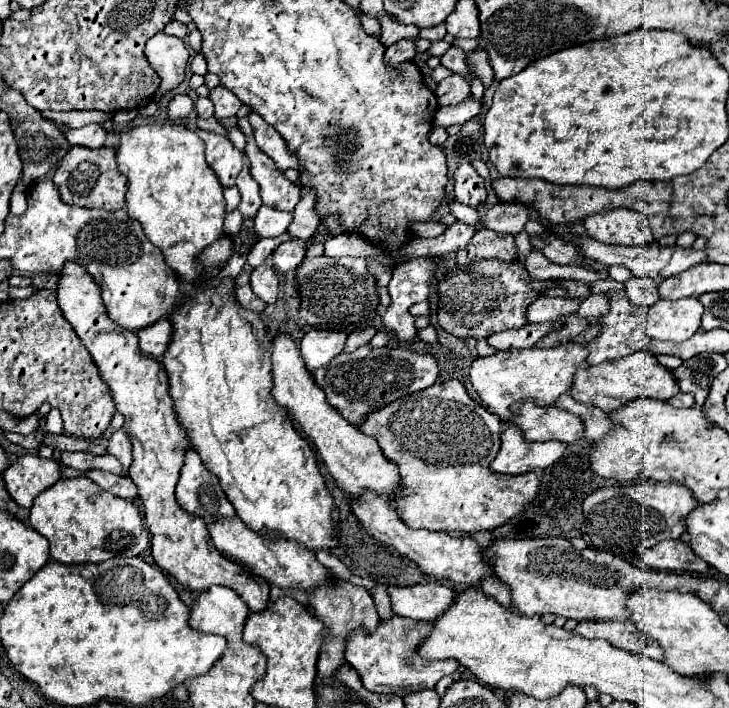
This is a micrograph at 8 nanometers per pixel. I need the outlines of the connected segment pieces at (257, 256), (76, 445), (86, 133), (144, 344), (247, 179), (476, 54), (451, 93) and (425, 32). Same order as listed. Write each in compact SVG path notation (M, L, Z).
M285 232L283 236L279 236L279 238L259 238L257 242L255 242L255 246L249 250L249 256L247 256L247 262L255 268L255 266L259 266L281 242L285 242L285 240L299 240L299 238L293 238L289 232Z
M43 434L43 446L51 446L57 448L61 452L65 450L81 450L81 452L91 452L91 454L105 454L107 450L95 442L87 442L87 440L79 440L73 436L65 436L65 434Z
M89 124L89 126L77 128L77 130L61 126L61 130L65 132L69 144L73 144L73 146L77 144L77 146L85 146L85 148L101 148L101 146L105 146L105 140L107 140L107 130L99 124Z
M167 318L157 320L149 328L143 328L141 332L137 332L139 348L147 356L161 358L163 352L167 350L167 344L171 344L171 332L173 332L173 328L171 328L171 322Z
M247 166L237 176L237 188L241 192L241 204L237 210L243 214L243 218L255 218L255 214L263 202L261 202L261 194L259 194L259 184L251 178Z
M479 48L479 50L471 50L467 52L467 64L471 66L471 70L475 72L475 76L479 76L485 84L485 88L493 82L493 68L489 64L489 56L487 56L487 50L485 48Z
M453 74L453 76L449 76L449 78L445 78L443 82L437 84L435 96L437 96L441 106L455 106L469 96L469 88L471 86L463 76Z
M439 24L439 26L433 26L433 28L421 28L421 30L419 30L419 38L427 38L427 40L431 40L431 42L443 40L445 34L447 34L447 32L445 32L445 24Z

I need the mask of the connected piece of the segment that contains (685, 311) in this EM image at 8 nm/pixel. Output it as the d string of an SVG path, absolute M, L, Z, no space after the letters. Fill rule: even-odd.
M695 296L675 302L661 298L647 310L645 332L649 338L683 342L697 332L701 326L701 316L703 304L699 304L699 298Z

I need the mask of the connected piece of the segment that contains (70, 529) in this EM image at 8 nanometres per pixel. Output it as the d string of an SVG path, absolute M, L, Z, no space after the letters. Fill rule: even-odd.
M85 476L71 480L61 478L37 494L29 522L33 530L49 540L51 558L63 564L95 564L115 556L131 558L139 556L149 546L149 530L141 520L139 508L119 496L101 492L99 486Z

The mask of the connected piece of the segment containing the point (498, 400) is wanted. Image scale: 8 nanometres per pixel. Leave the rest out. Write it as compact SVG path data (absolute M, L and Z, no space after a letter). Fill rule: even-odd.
M561 344L555 348L525 348L525 350L503 350L497 352L493 356L485 356L485 358L477 358L471 366L471 384L475 388L475 392L479 394L481 402L485 408L489 408L491 414L497 414L503 422L509 422L515 414L511 412L511 404L525 400L525 398L533 398L537 404L543 406L551 406L559 400L561 394L567 394L571 390L573 384L573 376L579 368L587 366L587 350L579 344Z

